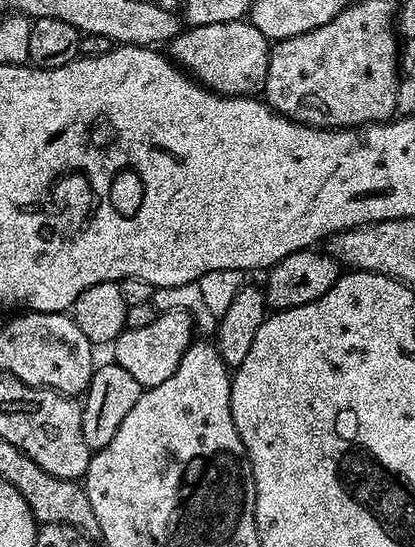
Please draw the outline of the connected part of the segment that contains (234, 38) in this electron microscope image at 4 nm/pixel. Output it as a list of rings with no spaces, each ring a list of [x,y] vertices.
[[[245,19],[227,21],[219,25],[189,27],[182,30],[181,34],[176,35],[167,47],[173,62],[188,72],[202,87],[215,91],[219,95],[244,95],[246,97],[257,97],[264,92],[270,50],[270,40],[265,39],[263,33],[259,33],[259,29],[255,29],[255,25]]]

